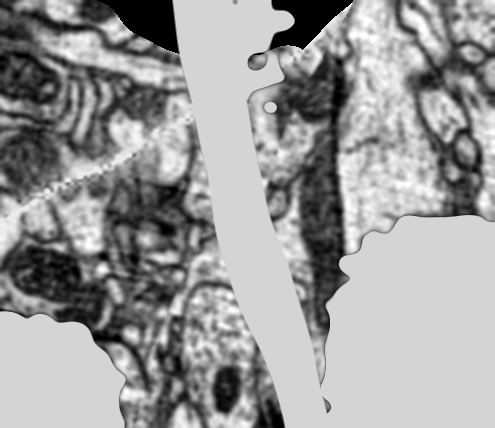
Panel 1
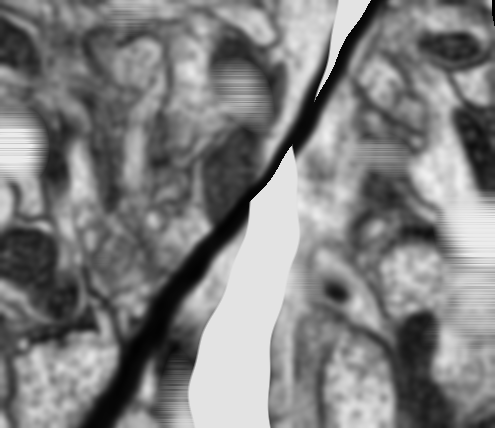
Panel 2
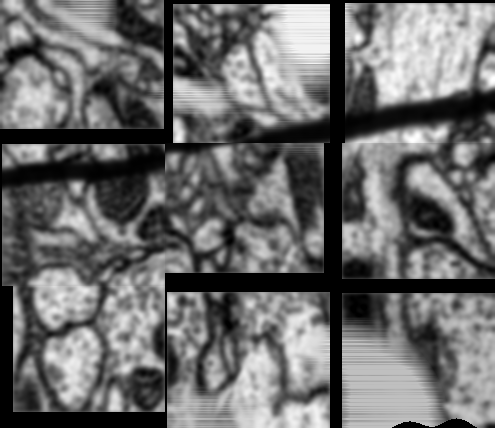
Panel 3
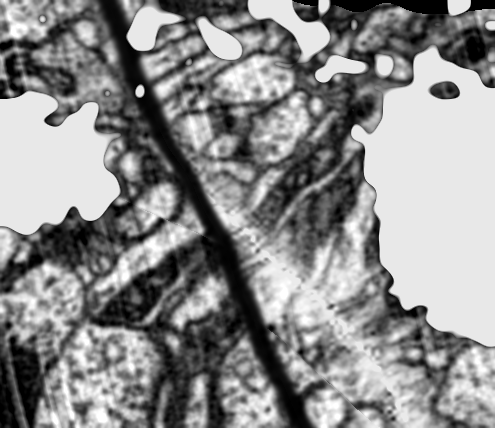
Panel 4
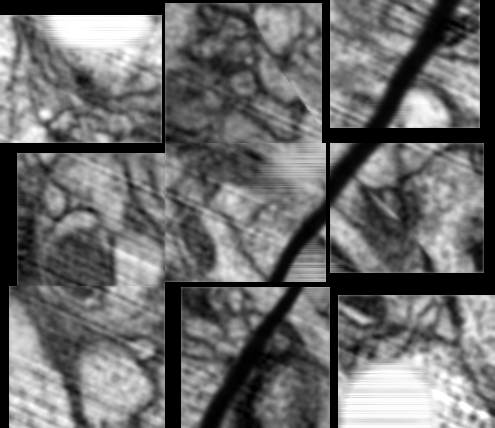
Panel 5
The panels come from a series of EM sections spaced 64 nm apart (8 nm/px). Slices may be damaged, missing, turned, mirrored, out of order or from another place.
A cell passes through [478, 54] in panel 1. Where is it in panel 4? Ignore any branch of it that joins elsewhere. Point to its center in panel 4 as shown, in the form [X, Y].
[86, 32]

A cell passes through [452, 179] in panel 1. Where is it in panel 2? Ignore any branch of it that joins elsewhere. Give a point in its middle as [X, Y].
[376, 121]

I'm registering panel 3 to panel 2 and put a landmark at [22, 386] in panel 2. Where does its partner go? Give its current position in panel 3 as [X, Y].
[109, 298]

